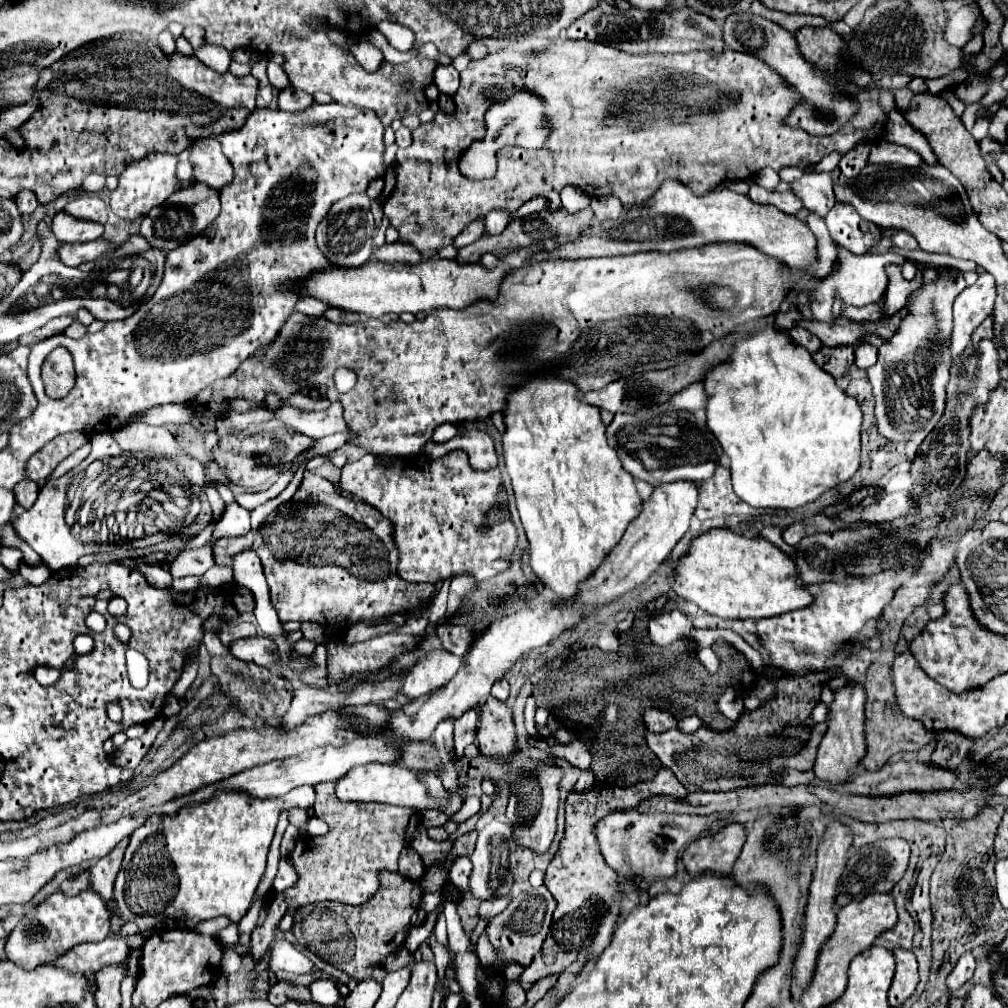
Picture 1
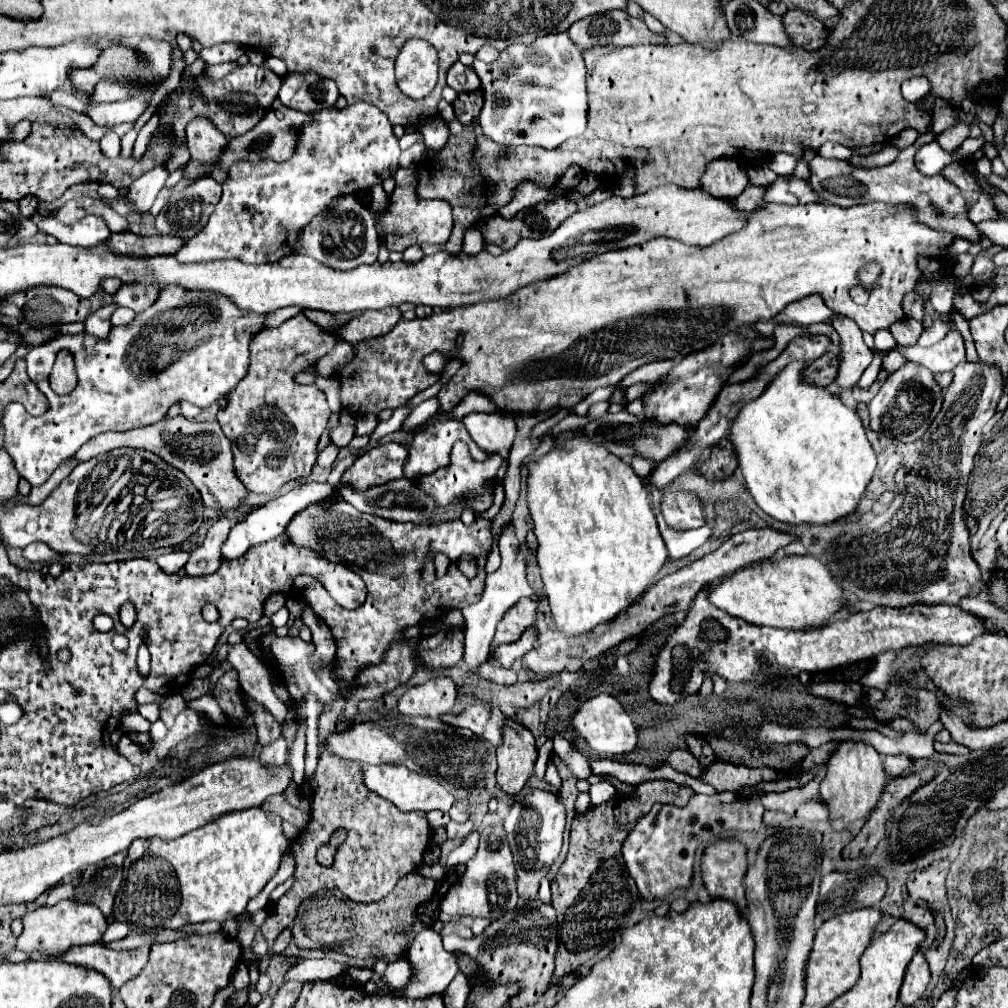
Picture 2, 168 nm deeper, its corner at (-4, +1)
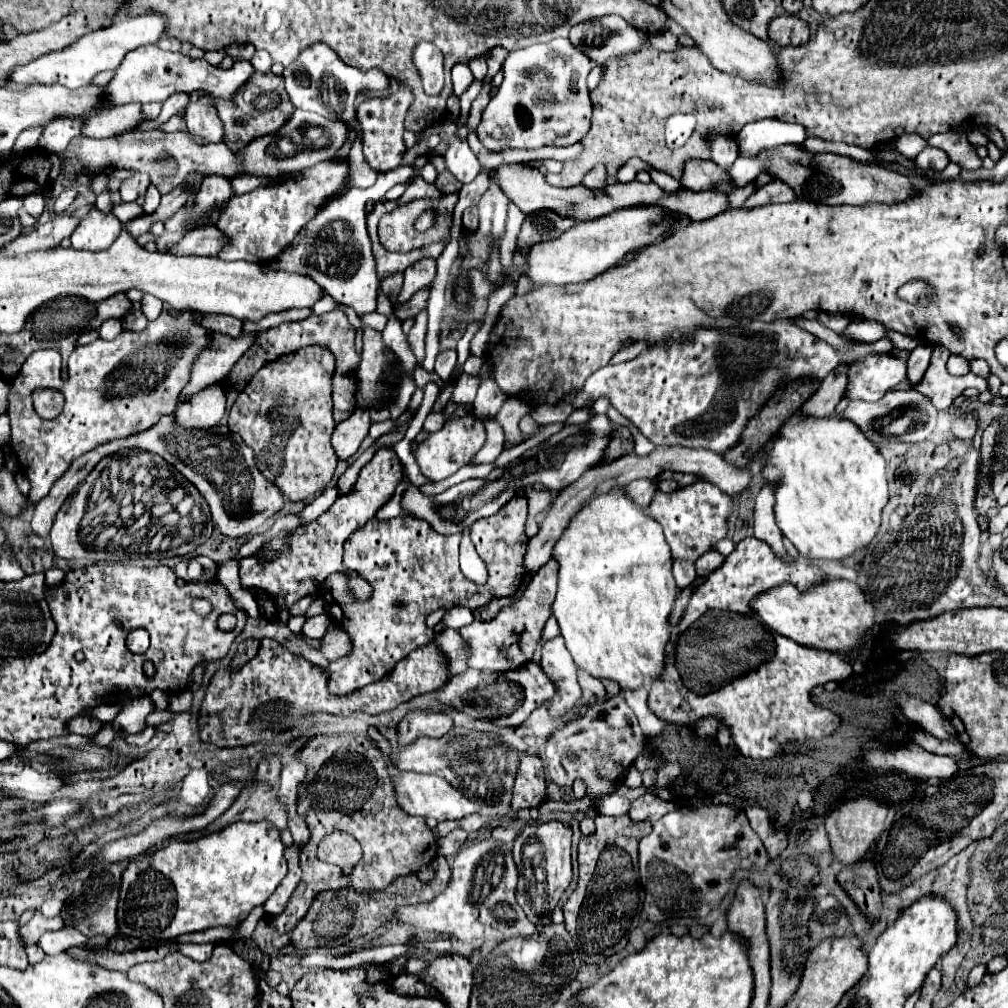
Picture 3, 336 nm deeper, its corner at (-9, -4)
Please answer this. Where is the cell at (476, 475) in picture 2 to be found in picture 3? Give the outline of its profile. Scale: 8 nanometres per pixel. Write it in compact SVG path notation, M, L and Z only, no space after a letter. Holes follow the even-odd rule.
M506 399L504 405L500 407L500 411L496 413L496 421L502 421L504 425L504 433L506 433L506 443L504 449L512 449L516 445L520 445L524 441L522 431L518 429L518 421L528 413L526 403L518 401L518 399Z

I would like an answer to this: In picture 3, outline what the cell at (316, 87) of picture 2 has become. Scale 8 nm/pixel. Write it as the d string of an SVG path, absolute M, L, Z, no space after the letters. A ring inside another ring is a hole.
M322 43L312 45L310 49L304 49L298 55L298 61L294 61L294 65L284 69L284 79L286 79L286 93L296 109L314 111L320 115L330 113L330 119L346 117L348 121L354 121L354 109L356 109L354 101L362 89L380 91L380 89L388 89L390 85L390 79L378 69L360 73L358 69L346 67L340 61L340 57L328 45L322 45Z

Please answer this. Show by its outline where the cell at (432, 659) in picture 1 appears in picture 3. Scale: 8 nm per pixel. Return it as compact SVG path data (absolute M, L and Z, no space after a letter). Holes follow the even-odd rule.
M410 711L402 721L400 721L400 730L398 732L397 747L402 749L404 745L409 745L421 736L434 733L434 737L446 735L454 727L454 721L448 713L444 711ZM404 729L404 731L402 731ZM418 729L418 731L416 731ZM402 731L402 732L401 732ZM416 731L416 733L414 733ZM408 735L408 736L407 736Z

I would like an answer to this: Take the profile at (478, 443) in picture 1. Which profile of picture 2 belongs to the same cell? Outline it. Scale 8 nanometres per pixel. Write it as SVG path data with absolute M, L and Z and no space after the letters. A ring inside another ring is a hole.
M461 420L435 422L435 426L429 426L423 432L419 432L409 444L409 456L403 468L405 476L409 480L417 480L417 476L427 476L429 472L449 466L449 454L455 440L463 440L469 446L469 452L475 460L485 460L489 456L471 440Z

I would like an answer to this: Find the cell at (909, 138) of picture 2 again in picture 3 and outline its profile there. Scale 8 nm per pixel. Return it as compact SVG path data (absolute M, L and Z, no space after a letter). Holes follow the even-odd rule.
M948 131L944 135L934 135L928 139L930 147L940 147L948 153L950 161L962 165L962 169L978 169L982 167L982 159L974 153L974 147L968 143L966 133L962 131Z

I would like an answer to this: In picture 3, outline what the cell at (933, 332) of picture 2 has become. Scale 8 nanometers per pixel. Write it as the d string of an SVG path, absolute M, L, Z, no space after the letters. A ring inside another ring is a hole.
M920 343L912 353L910 353L910 361L908 361L908 381L910 383L918 383L922 379L922 375L926 373L928 365L930 365L930 357L932 357L932 343Z

